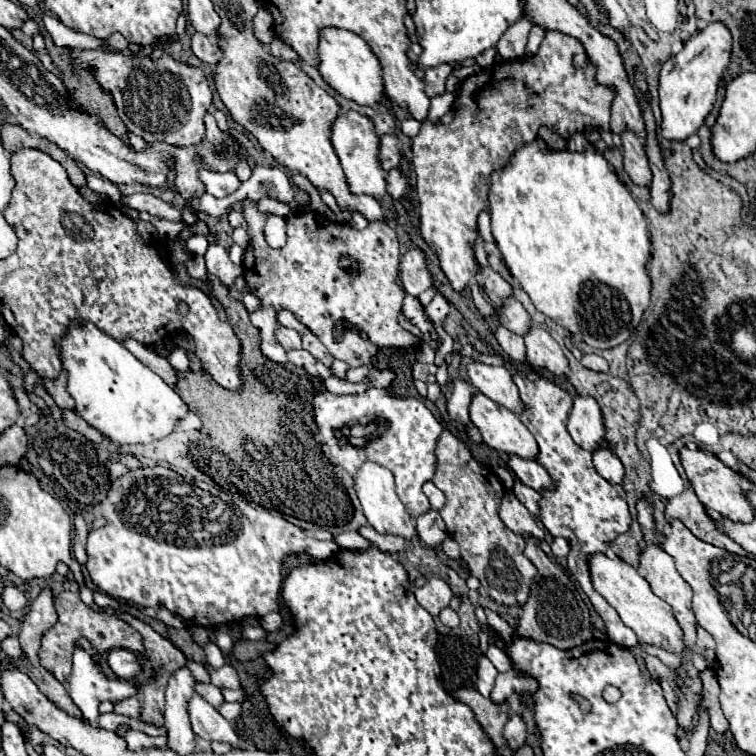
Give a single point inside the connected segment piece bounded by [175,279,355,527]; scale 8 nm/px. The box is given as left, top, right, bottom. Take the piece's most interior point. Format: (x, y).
(259, 444)

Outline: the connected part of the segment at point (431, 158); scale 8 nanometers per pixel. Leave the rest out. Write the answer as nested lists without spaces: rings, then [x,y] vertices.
[[[547,31],[547,35],[543,37],[541,45],[539,45],[539,51],[535,55],[525,55],[525,57],[519,57],[519,59],[503,59],[503,61],[495,61],[493,65],[481,69],[479,73],[473,73],[469,75],[467,79],[459,81],[457,85],[457,95],[455,95],[455,103],[453,103],[453,111],[455,111],[455,117],[449,125],[435,125],[435,123],[423,123],[419,135],[413,139],[413,167],[415,167],[415,173],[417,173],[417,191],[419,191],[419,217],[421,217],[421,235],[423,239],[427,241],[427,245],[437,253],[439,257],[439,263],[441,263],[441,269],[445,271],[445,275],[449,277],[451,285],[455,291],[461,291],[469,279],[477,273],[477,259],[475,259],[475,239],[479,237],[479,231],[477,231],[477,215],[481,211],[489,211],[489,201],[487,201],[487,193],[491,191],[491,173],[493,171],[499,171],[507,165],[511,153],[515,153],[515,149],[523,147],[525,143],[531,143],[537,139],[537,129],[541,125],[549,127],[551,131],[559,133],[563,139],[569,139],[575,131],[577,133],[585,133],[589,129],[603,129],[603,131],[609,131],[609,119],[611,119],[611,101],[615,99],[615,89],[607,87],[607,85],[599,85],[595,81],[595,65],[589,61],[581,41],[575,41],[575,37],[567,37],[565,33],[559,33],[559,31]]]

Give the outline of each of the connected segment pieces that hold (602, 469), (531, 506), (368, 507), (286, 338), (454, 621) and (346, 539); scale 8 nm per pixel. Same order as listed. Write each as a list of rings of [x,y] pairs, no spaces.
[[[597,449],[593,453],[593,463],[595,463],[595,469],[599,471],[599,475],[603,475],[607,481],[611,483],[623,483],[623,475],[625,475],[625,469],[623,469],[623,463],[619,461],[619,457],[615,453],[611,453],[611,449]]]
[[[515,481],[513,493],[531,511],[531,515],[539,521],[539,497],[541,497],[541,493],[535,491],[535,489],[531,489],[531,487],[527,487],[527,485],[523,485],[521,481]]]
[[[363,463],[363,467],[359,469],[359,473],[355,475],[355,487],[357,487],[357,495],[359,501],[363,505],[365,517],[369,521],[369,525],[377,531],[377,533],[387,533],[387,535],[397,535],[403,539],[413,539],[417,535],[413,519],[409,517],[409,513],[405,511],[403,503],[399,501],[397,493],[395,493],[395,483],[393,483],[393,473],[389,469],[385,469],[379,463]]]
[[[279,327],[277,339],[279,339],[279,343],[281,343],[287,351],[291,351],[291,349],[301,349],[301,337],[299,337],[297,331],[293,331],[293,329]]]
[[[449,607],[441,609],[439,619],[441,619],[441,623],[450,628],[457,627],[460,624],[460,619],[457,612],[453,611],[453,609],[449,609]]]
[[[357,531],[335,535],[335,543],[337,543],[339,547],[347,547],[349,551],[365,551],[365,549],[373,547],[371,541],[367,541],[367,539],[365,539],[361,533],[357,533]]]

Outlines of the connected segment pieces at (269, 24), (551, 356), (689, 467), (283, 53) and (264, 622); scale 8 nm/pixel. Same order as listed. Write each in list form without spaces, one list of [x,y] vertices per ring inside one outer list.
[[[261,7],[257,11],[257,15],[253,17],[253,31],[255,31],[255,37],[263,45],[271,43],[271,39],[273,39],[273,17],[265,7]]]
[[[531,327],[531,331],[525,335],[525,347],[531,367],[547,369],[559,377],[565,377],[569,373],[569,361],[563,349],[545,329]]]
[[[683,447],[679,451],[679,455],[681,455],[681,465],[683,465],[693,489],[695,489],[695,495],[699,497],[699,501],[707,509],[713,509],[713,511],[721,513],[723,517],[727,517],[727,519],[731,519],[735,523],[751,523],[755,519],[755,509],[749,503],[747,493],[741,489],[741,483],[739,483],[741,475],[737,471],[723,465],[713,453],[709,455],[705,451],[701,451],[701,449],[691,451],[691,449]]]
[[[273,39],[273,43],[271,43],[271,55],[279,57],[279,61],[291,61],[291,63],[299,63],[301,61],[299,55],[287,43],[283,43],[281,39]]]
[[[271,612],[261,618],[261,625],[266,631],[276,631],[283,625],[283,619],[278,612]]]

